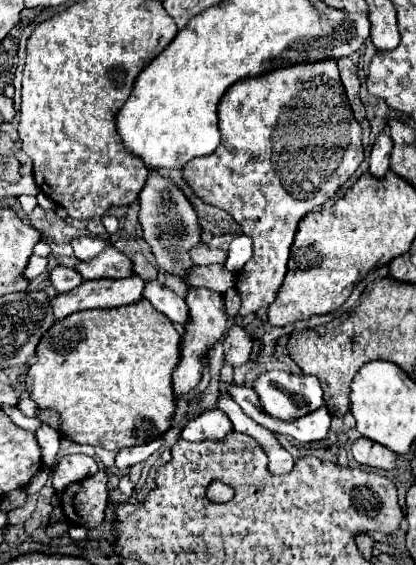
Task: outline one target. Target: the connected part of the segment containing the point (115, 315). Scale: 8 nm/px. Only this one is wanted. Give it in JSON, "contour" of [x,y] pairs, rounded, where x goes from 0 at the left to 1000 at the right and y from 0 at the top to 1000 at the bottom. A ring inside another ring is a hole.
{"contour":[[[346,527],[313,542],[168,556],[96,602],[87,641],[63,669],[67,697],[96,722],[135,726],[149,740],[144,765],[188,786],[236,786],[250,796],[284,800],[303,789],[361,782],[413,754],[423,733],[413,658],[433,641],[433,602],[418,573]]]}

